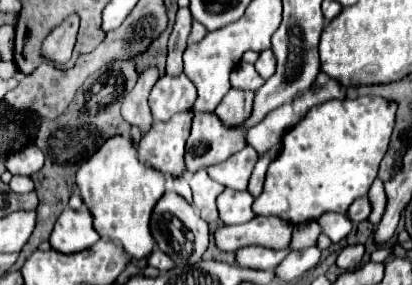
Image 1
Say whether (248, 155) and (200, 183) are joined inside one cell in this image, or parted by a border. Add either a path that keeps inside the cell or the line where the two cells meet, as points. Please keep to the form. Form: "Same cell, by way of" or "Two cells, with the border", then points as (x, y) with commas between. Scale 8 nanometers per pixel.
Two cells, with the border (206, 169), (206, 172), (209, 174), (209, 177), (213, 179), (213, 181), (220, 183), (224, 188)

